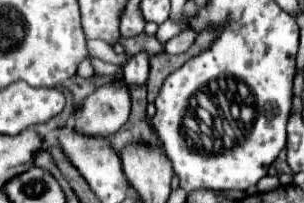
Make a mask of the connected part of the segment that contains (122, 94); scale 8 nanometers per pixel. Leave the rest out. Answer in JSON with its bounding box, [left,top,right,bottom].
[74,84,130,136]

